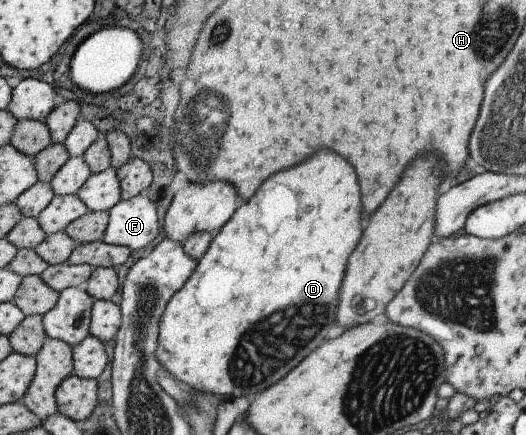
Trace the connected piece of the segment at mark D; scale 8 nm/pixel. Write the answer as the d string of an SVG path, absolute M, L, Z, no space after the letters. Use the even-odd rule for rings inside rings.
M319 149L303 163L265 179L257 193L213 233L193 273L167 301L157 325L155 359L190 391L211 391L222 400L263 392L322 345L329 329L333 329L345 263L359 235L361 203L357 179L351 165L337 153Z

